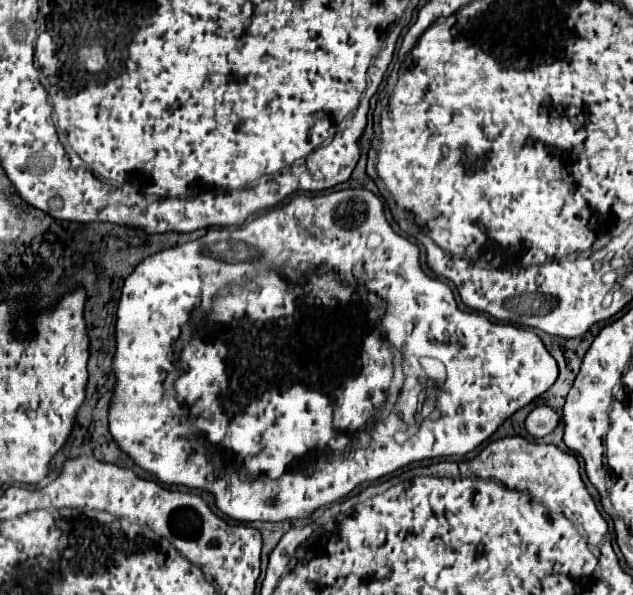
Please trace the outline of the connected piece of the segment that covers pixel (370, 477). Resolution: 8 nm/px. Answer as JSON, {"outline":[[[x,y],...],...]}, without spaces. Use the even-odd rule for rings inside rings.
{"outline":[[[359,187],[359,189],[341,189],[341,191],[333,191],[333,193],[327,193],[327,195],[315,195],[315,197],[308,197],[303,194],[297,194],[293,196],[286,205],[281,207],[274,208],[268,212],[262,213],[257,215],[255,218],[249,220],[241,227],[237,227],[237,229],[219,229],[219,231],[207,231],[207,235],[203,235],[201,239],[195,239],[195,241],[189,241],[189,243],[183,243],[183,245],[175,245],[175,247],[169,247],[169,249],[165,249],[165,251],[159,251],[159,253],[155,253],[155,255],[149,255],[147,259],[143,259],[135,269],[133,269],[133,273],[125,279],[125,283],[123,283],[123,289],[121,289],[121,299],[119,299],[119,307],[117,307],[117,323],[115,323],[115,355],[113,355],[113,373],[115,373],[115,385],[113,385],[113,397],[111,397],[111,405],[109,405],[109,433],[111,433],[111,437],[113,437],[113,441],[117,443],[117,447],[123,451],[123,453],[127,453],[143,471],[147,471],[147,473],[151,473],[151,475],[155,475],[161,483],[165,483],[165,485],[185,485],[185,487],[191,487],[191,489],[207,489],[211,495],[213,495],[213,499],[215,499],[215,505],[217,505],[217,509],[221,509],[221,513],[225,513],[229,519],[233,519],[233,521],[237,521],[237,523],[251,523],[251,521],[269,521],[269,523],[277,523],[277,521],[295,521],[295,519],[309,519],[319,507],[323,507],[323,505],[327,505],[327,503],[333,503],[333,501],[337,501],[337,499],[343,499],[343,497],[347,497],[353,489],[357,489],[361,483],[365,483],[365,481],[375,481],[375,479],[381,479],[381,477],[385,477],[385,475],[389,475],[389,473],[393,473],[393,471],[397,471],[400,468],[403,468],[409,463],[415,463],[415,461],[423,461],[423,459],[437,459],[437,457],[465,457],[467,453],[471,453],[473,449],[477,449],[485,439],[489,439],[491,437],[491,433],[495,433],[497,431],[497,427],[507,419],[507,417],[511,417],[517,409],[521,409],[521,407],[525,407],[527,403],[531,403],[533,399],[537,399],[539,395],[543,395],[553,383],[555,383],[555,379],[557,379],[557,375],[559,375],[559,371],[557,371],[557,361],[551,357],[551,353],[545,349],[545,345],[543,345],[543,341],[537,337],[537,333],[535,331],[531,331],[531,329],[523,329],[523,327],[513,327],[513,325],[497,325],[497,323],[493,323],[493,321],[489,321],[487,317],[483,317],[483,315],[479,315],[479,313],[465,313],[465,311],[461,311],[461,309],[457,309],[457,303],[455,303],[455,295],[451,293],[451,289],[449,289],[449,285],[447,283],[443,283],[443,281],[439,281],[439,279],[433,279],[433,277],[429,277],[423,269],[421,269],[421,265],[419,265],[419,249],[417,249],[417,245],[413,245],[413,243],[409,243],[405,237],[401,237],[401,235],[397,235],[393,229],[391,229],[391,225],[387,223],[387,217],[385,217],[385,209],[383,209],[383,203],[381,203],[381,199],[377,197],[377,195],[373,195],[371,191],[367,191],[367,189],[363,189],[363,187]],[[308,265],[315,265],[315,267],[323,267],[321,269],[321,273],[327,273],[327,269],[329,269],[329,273],[335,273],[337,275],[337,279],[333,279],[333,275],[321,275],[321,273],[311,273],[311,275],[307,275],[307,277],[303,277],[301,273],[299,273],[299,269],[308,267]],[[256,271],[265,271],[265,273],[257,273],[255,277],[251,277],[251,279],[247,279],[247,283],[245,285],[235,285],[233,289],[229,289],[227,293],[225,293],[225,287],[231,287],[233,283],[241,283],[246,282],[245,276],[252,276]],[[347,279],[355,279],[355,281],[359,281],[359,283],[365,283],[367,285],[367,289],[371,291],[371,293],[377,293],[377,295],[381,295],[385,301],[387,301],[387,313],[385,313],[385,319],[383,319],[383,331],[385,331],[385,337],[405,355],[405,359],[407,359],[407,365],[405,365],[405,378],[404,385],[412,384],[414,381],[415,383],[418,382],[418,378],[426,377],[424,370],[419,363],[417,357],[419,355],[425,355],[425,357],[433,357],[433,359],[439,359],[439,361],[443,361],[445,363],[445,367],[447,367],[447,378],[445,381],[445,389],[443,389],[443,393],[441,393],[441,397],[439,397],[439,404],[437,410],[439,410],[439,417],[432,421],[427,418],[427,415],[423,417],[422,425],[420,429],[417,431],[417,434],[411,435],[403,445],[399,445],[399,443],[393,443],[393,441],[385,441],[387,439],[382,438],[382,436],[374,435],[369,444],[367,449],[357,449],[357,451],[349,451],[347,453],[347,445],[349,445],[349,441],[351,441],[351,437],[353,437],[353,433],[355,431],[363,431],[365,427],[367,427],[367,423],[375,417],[375,415],[379,415],[379,405],[385,401],[385,391],[389,389],[389,385],[391,385],[391,379],[393,379],[393,353],[391,353],[391,345],[389,345],[389,341],[381,335],[381,341],[379,341],[379,331],[377,331],[377,327],[375,325],[379,325],[379,303],[377,305],[371,305],[365,297],[361,297],[361,295],[357,295],[355,293],[355,285],[349,285],[347,283]],[[299,297],[305,297],[307,299],[307,303],[313,303],[313,305],[297,305],[297,299]],[[195,305],[199,305],[201,309],[209,309],[211,307],[211,311],[209,313],[197,313],[197,315],[193,315],[193,327],[195,327],[195,333],[193,333],[193,339],[191,341],[187,341],[185,345],[183,345],[183,349],[181,349],[181,353],[179,353],[179,359],[177,359],[177,369],[179,369],[179,375],[175,377],[175,383],[173,383],[173,389],[175,389],[175,393],[167,393],[165,391],[165,387],[163,387],[163,379],[165,379],[165,375],[167,375],[167,371],[171,371],[175,365],[175,347],[173,347],[173,339],[175,337],[179,337],[179,333],[181,333],[181,325],[185,323],[185,319],[193,313],[193,307]],[[277,317],[303,317],[303,353],[301,353],[301,337],[299,337],[299,331],[295,329],[295,325],[293,325],[293,319],[277,319]]]}

